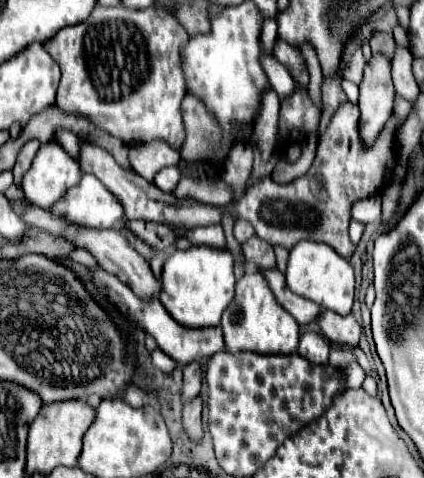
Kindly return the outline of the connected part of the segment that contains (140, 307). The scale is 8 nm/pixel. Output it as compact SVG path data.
M104 269L94 271L94 283L96 283L96 287L100 289L100 293L108 295L108 299L110 299L112 303L116 303L118 309L120 309L124 315L128 315L128 319L132 319L134 323L138 323L140 327L144 327L146 333L152 333L154 339L156 339L156 343L158 343L158 347L160 347L166 355L170 355L174 361L178 361L180 365L188 365L190 361L196 361L196 359L206 359L206 357L210 357L212 353L224 349L222 329L220 329L220 327L210 327L210 329L186 329L184 325L178 325L178 321L174 321L174 319L166 313L164 305L162 305L158 299L152 299L150 303L142 301L140 297L136 297L136 295L132 293L132 289L130 289L126 283L122 283L118 277L106 273Z

